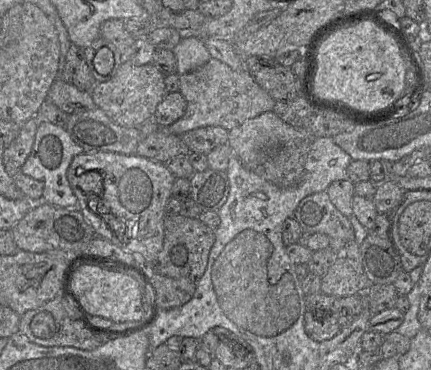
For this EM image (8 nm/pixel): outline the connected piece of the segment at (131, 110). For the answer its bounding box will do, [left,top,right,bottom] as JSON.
[90,61,166,128]

